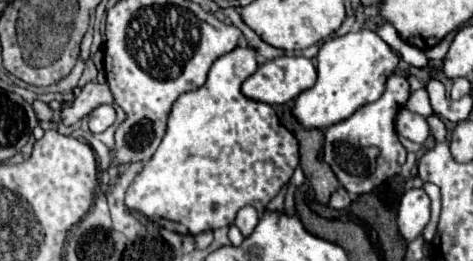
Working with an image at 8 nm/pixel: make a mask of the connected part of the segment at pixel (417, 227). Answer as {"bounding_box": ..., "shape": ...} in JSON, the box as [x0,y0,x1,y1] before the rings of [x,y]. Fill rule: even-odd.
{"bounding_box":[398,189,430,241],"shape":[[[424,189],[404,193],[398,207],[398,229],[406,241],[416,239],[430,221],[430,197]]]}

